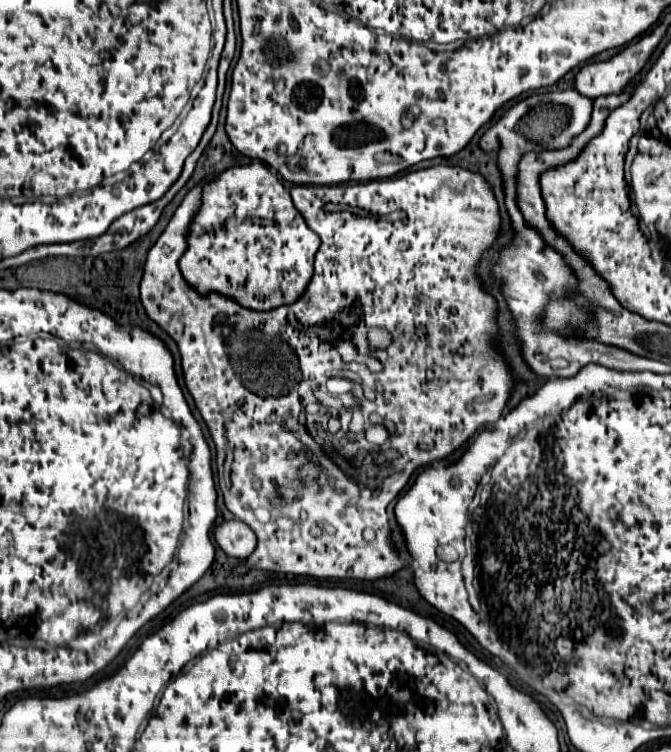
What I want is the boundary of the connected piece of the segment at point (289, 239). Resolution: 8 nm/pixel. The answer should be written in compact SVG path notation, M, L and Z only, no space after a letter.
M254 161L250 165L230 167L202 187L200 209L188 227L188 249L184 251L184 257L180 257L180 273L184 273L184 281L198 289L200 295L220 293L240 307L272 311L280 305L294 303L306 291L318 247L320 237L308 229L304 217L294 207L288 189L264 163Z

